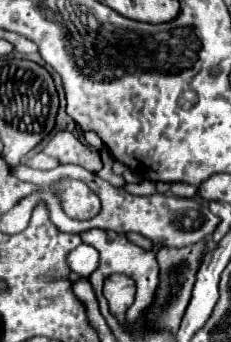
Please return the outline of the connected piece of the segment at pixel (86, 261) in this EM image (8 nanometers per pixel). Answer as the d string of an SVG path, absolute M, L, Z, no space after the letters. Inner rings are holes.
M80 244L76 250L72 250L72 254L68 254L68 264L74 272L88 278L98 266L98 250L92 246Z

